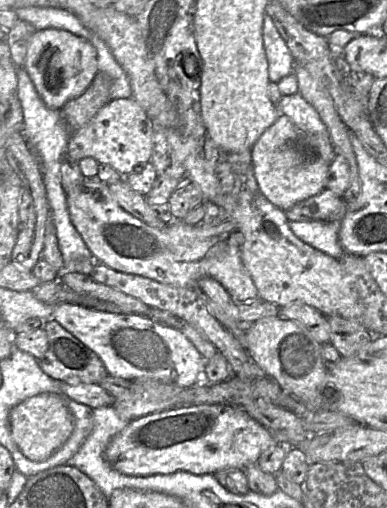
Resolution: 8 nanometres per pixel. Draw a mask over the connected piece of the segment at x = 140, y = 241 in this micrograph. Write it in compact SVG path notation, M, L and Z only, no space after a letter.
M84 177L66 194L67 206L72 224L82 236L97 262L119 272L139 275L154 281L176 287L193 287L203 277L218 281L235 303L259 298L258 291L245 269L239 254L239 247L228 240L228 236L205 238L199 235L197 227L182 220L174 220L162 228L147 225L125 211L109 191L108 183L96 177Z

